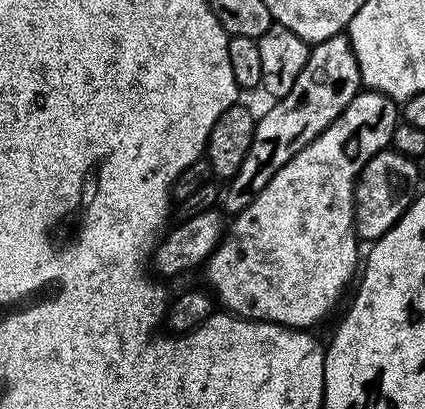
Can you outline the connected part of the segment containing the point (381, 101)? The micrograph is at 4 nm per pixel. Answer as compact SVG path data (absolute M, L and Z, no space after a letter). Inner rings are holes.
M364 89L357 93L356 98L342 111L342 115L338 115L338 119L334 119L334 123L330 123L330 127L326 127L326 131L322 131L311 143L302 147L302 151L298 151L298 155L294 155L294 159L290 159L290 163L286 163L286 167L279 169L274 175L274 179L270 179L270 183L266 183L266 187L262 187L262 191L258 191L258 195L252 200L250 207L246 207L241 213L237 213L231 218L220 245L210 254L206 262L207 288L211 290L219 304L220 301L224 304L221 306L227 312L250 321L269 321L275 325L285 325L288 329L305 331L311 330L313 328L311 325L318 324L323 317L331 315L332 308L340 301L340 296L344 292L346 292L345 294L349 292L358 273L358 262L362 257L362 249L360 253L362 245L356 235L356 220L354 219L356 179L360 176L362 167L366 167L366 163L370 163L370 159L374 159L374 155L378 155L382 150L391 146L394 127L397 123L398 105L392 98L384 93L376 93L373 89Z

